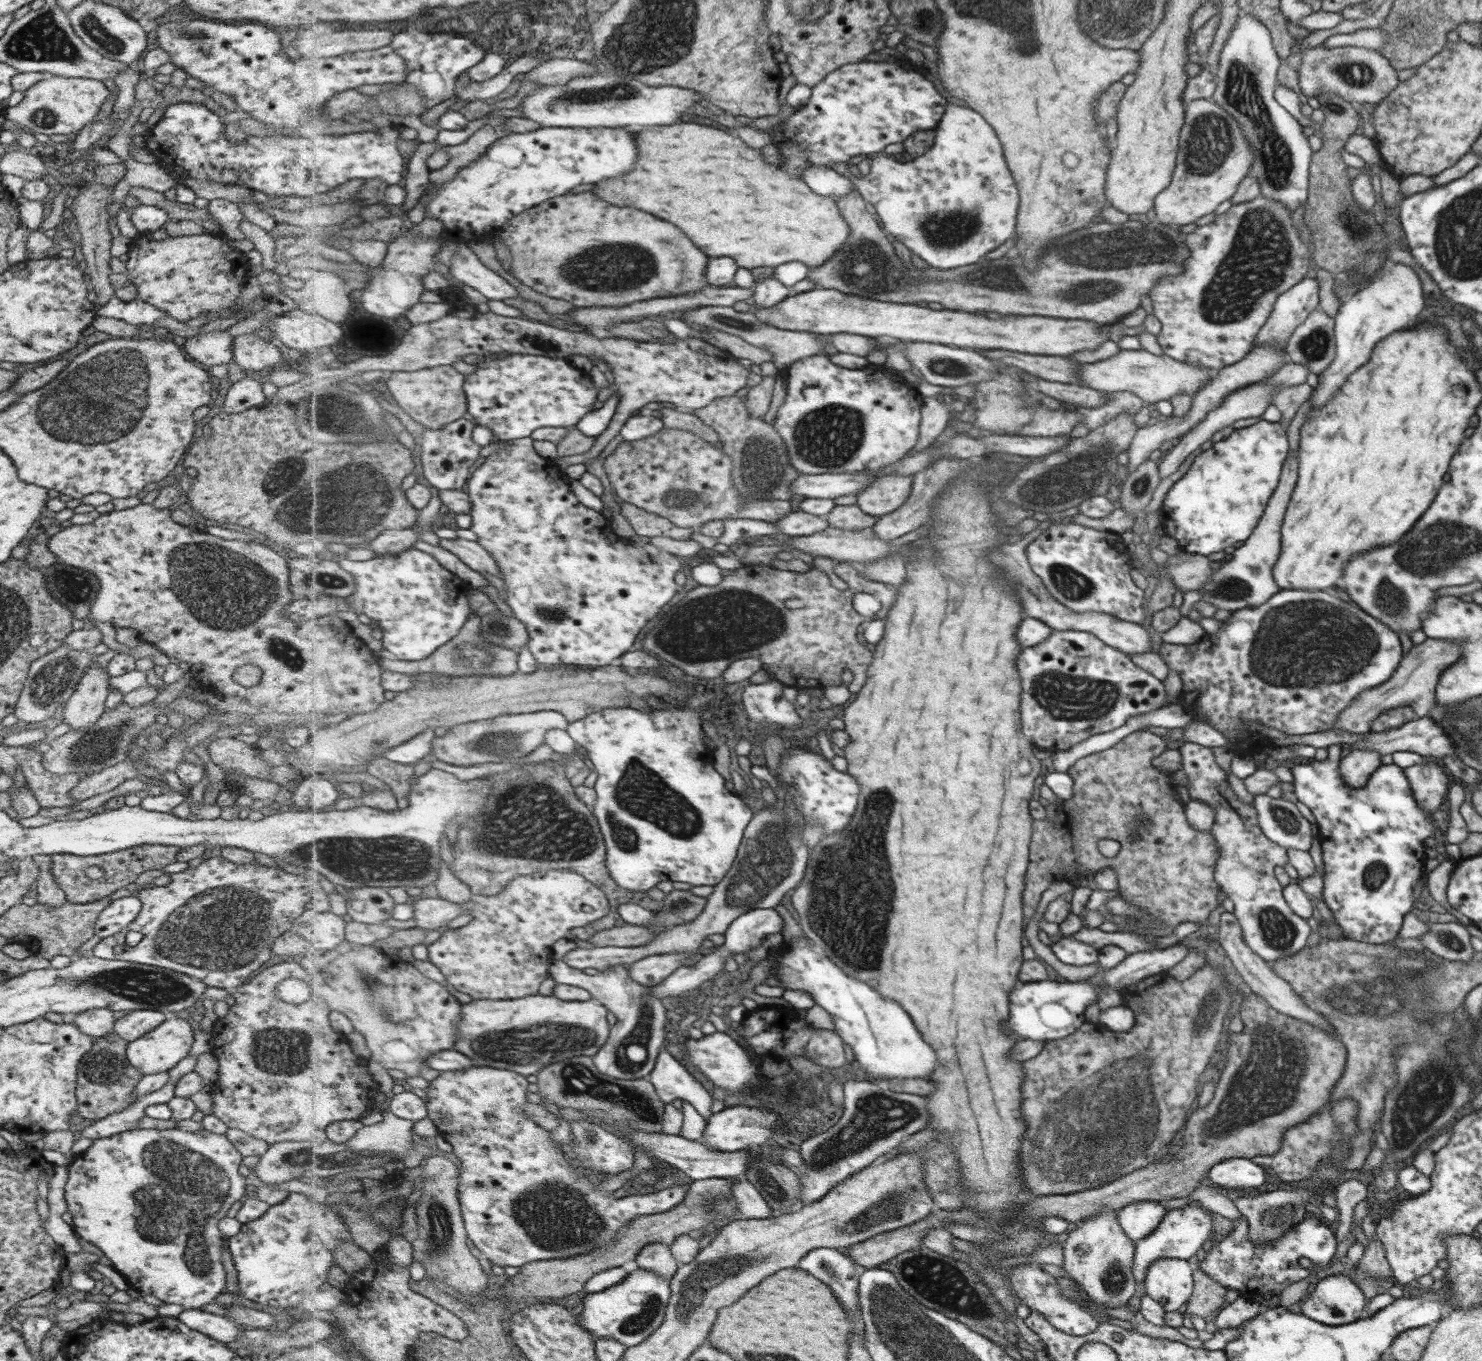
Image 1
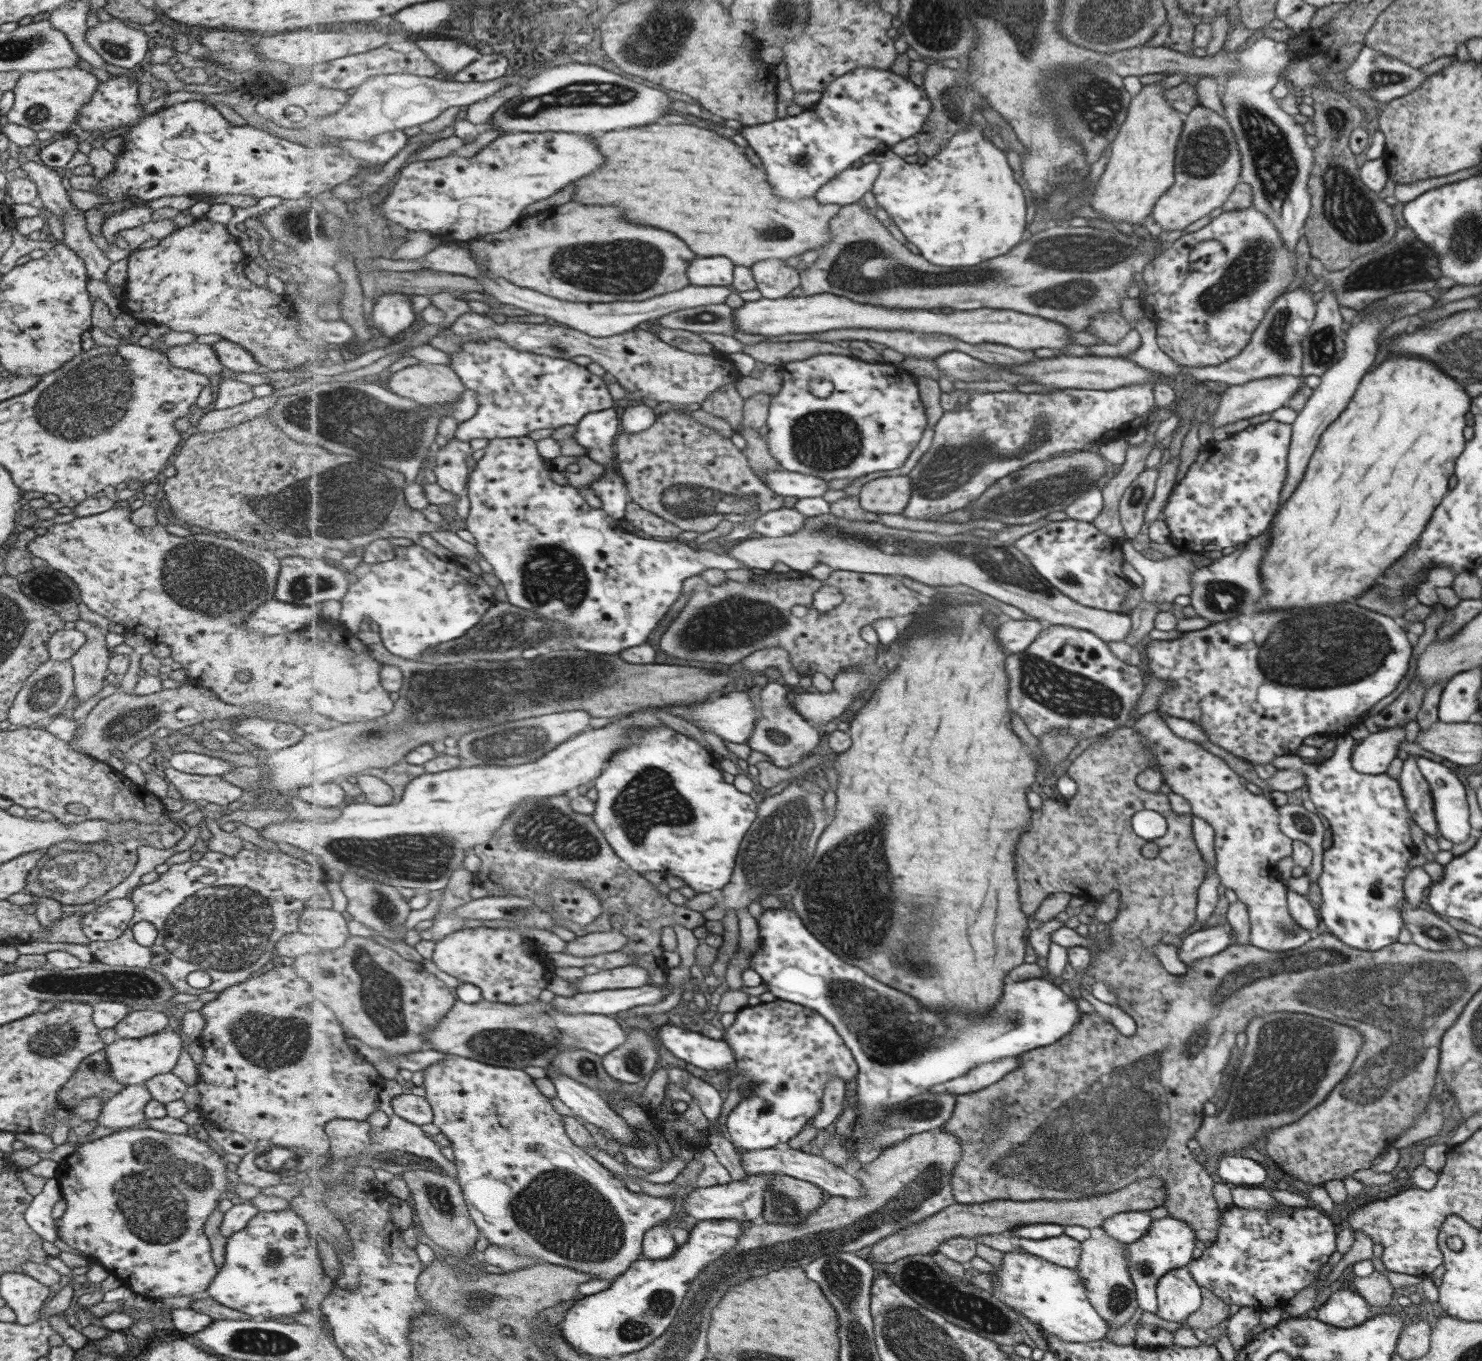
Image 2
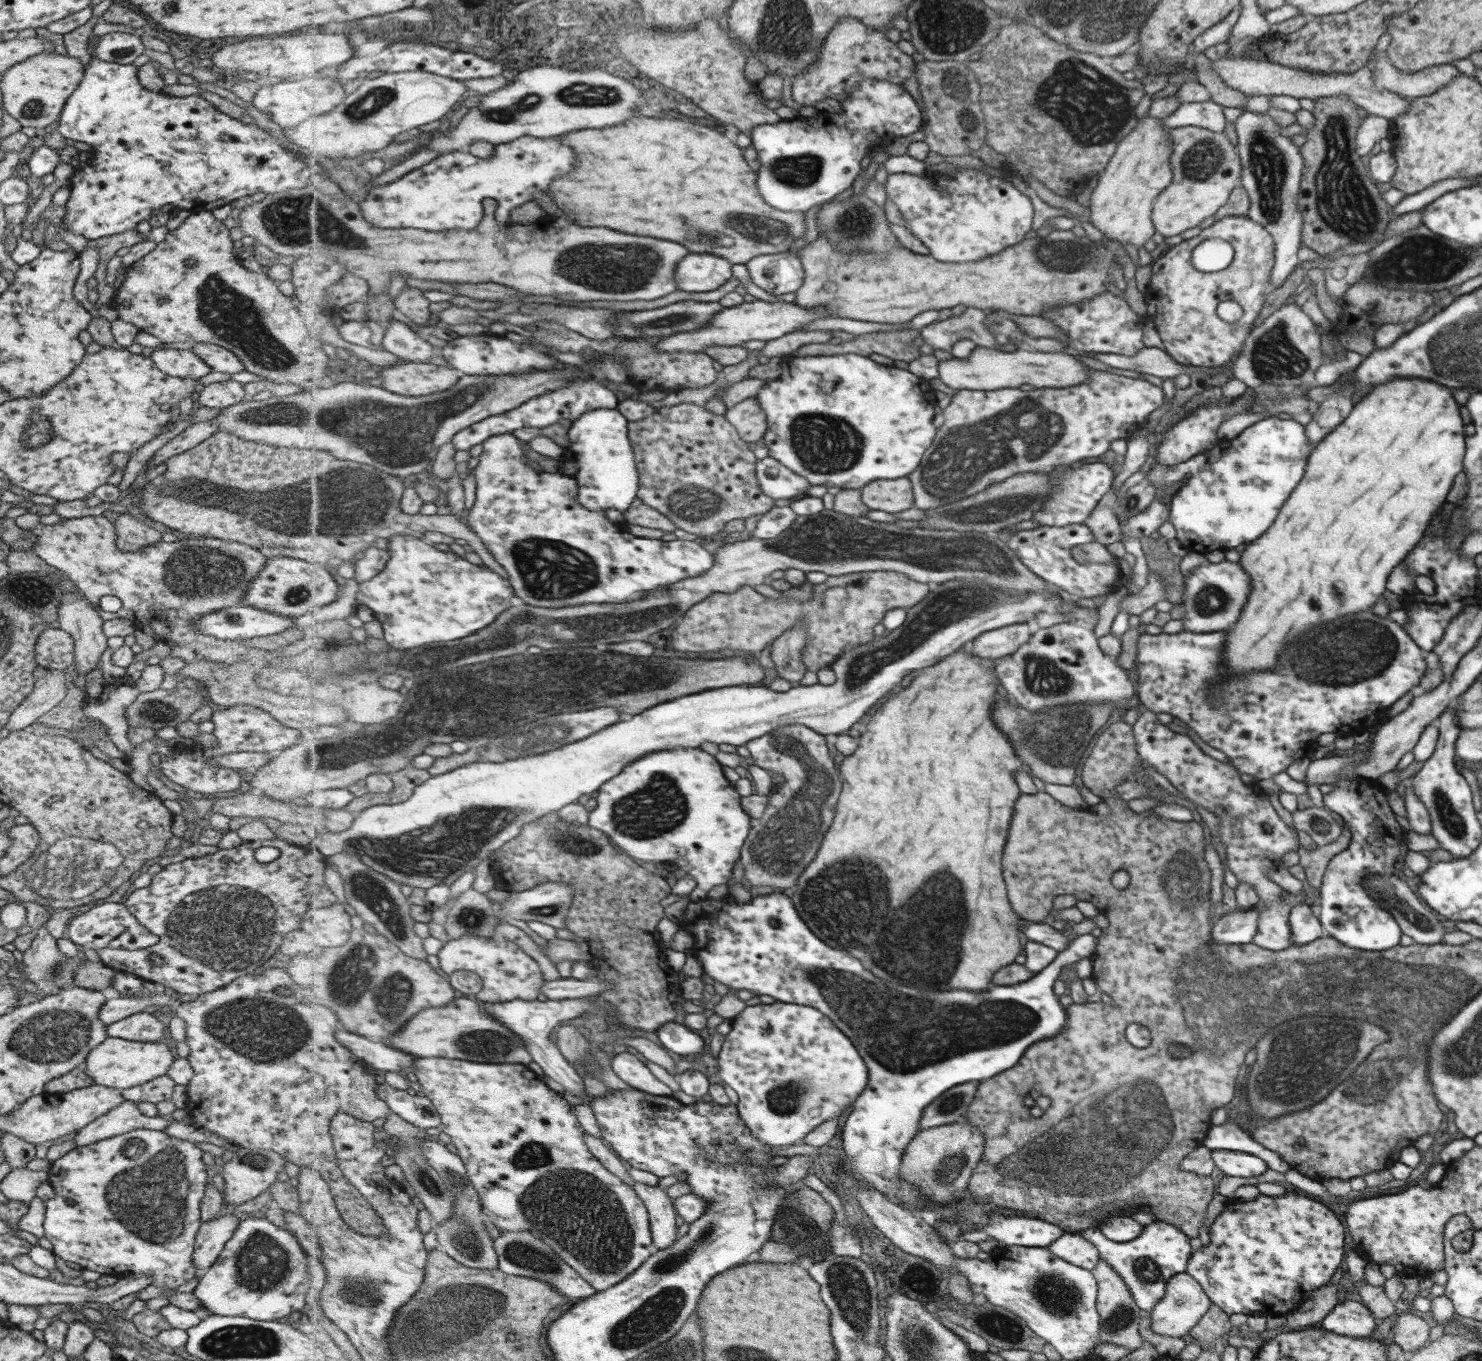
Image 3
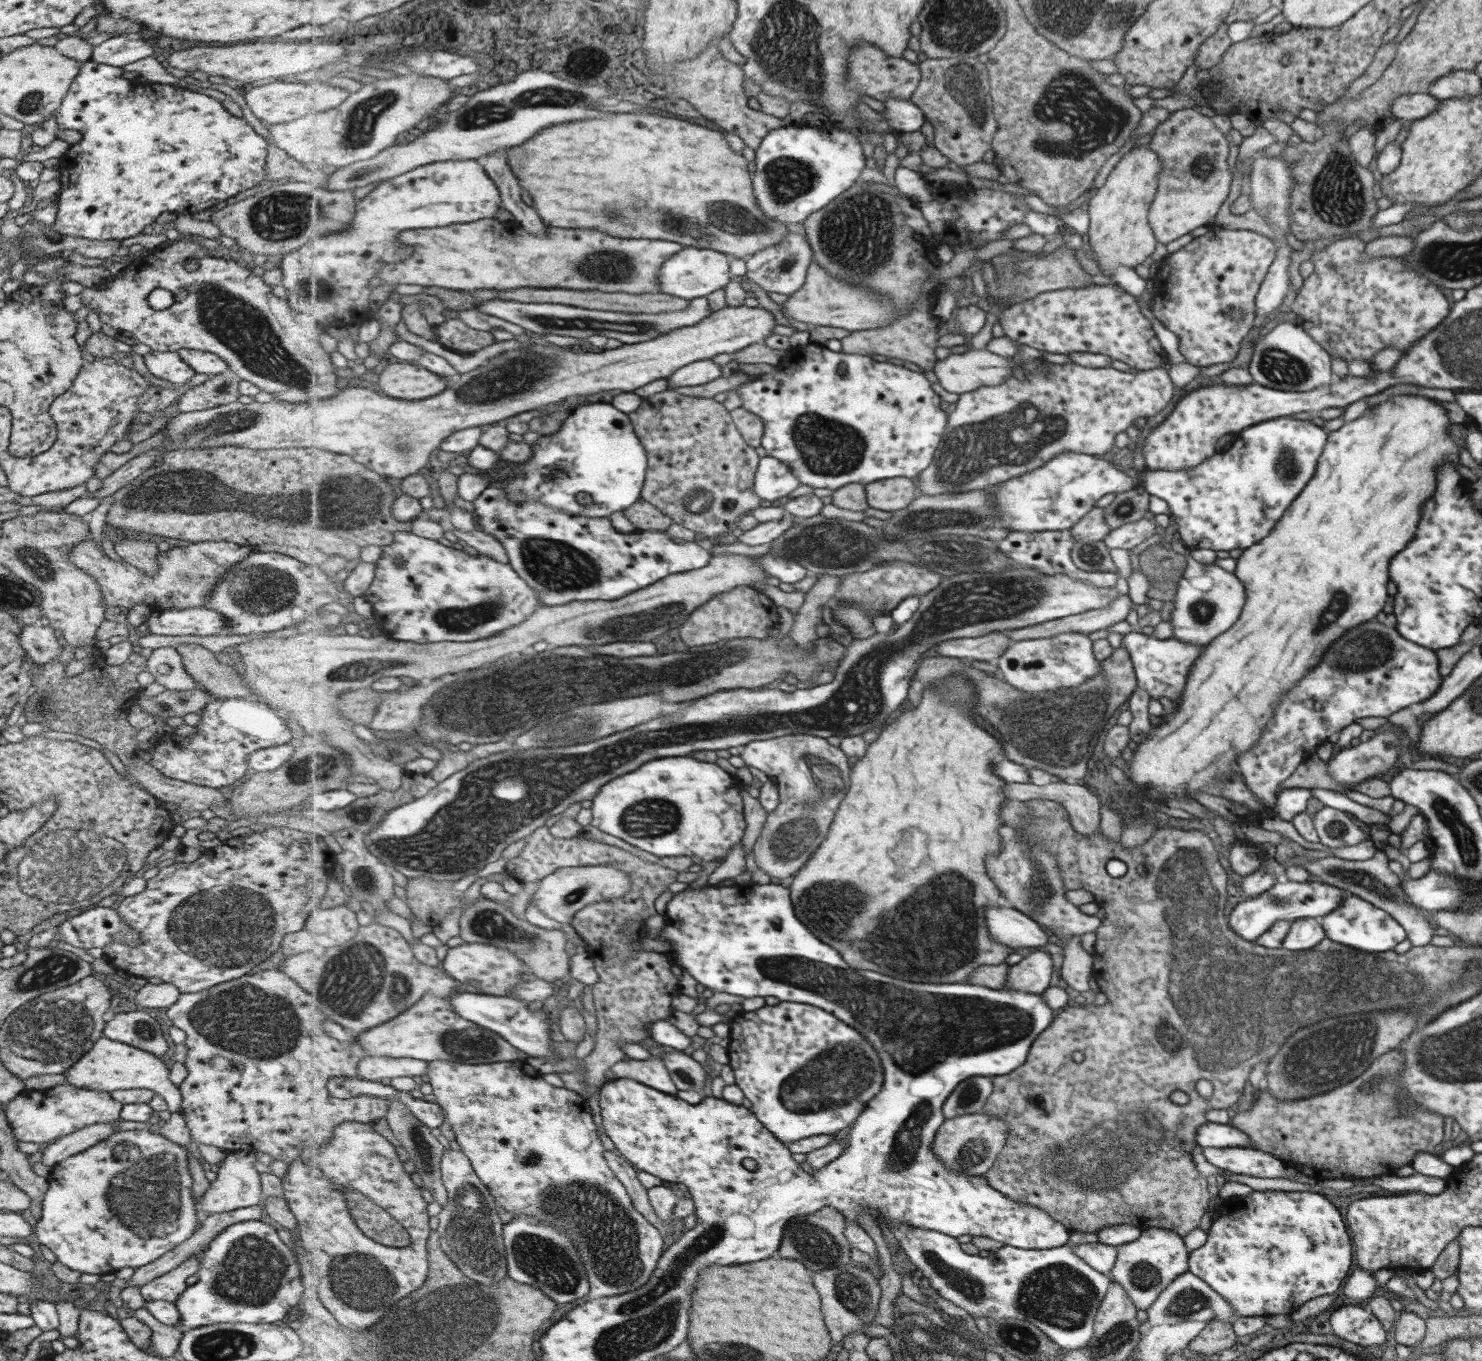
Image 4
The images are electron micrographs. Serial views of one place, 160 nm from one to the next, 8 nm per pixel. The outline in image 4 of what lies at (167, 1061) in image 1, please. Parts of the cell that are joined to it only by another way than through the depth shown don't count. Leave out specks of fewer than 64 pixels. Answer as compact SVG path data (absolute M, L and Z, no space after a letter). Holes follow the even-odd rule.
M104 1036L92 1046L90 1052L82 1056L82 1059L78 1060L64 1074L66 1074L68 1084L80 1089L108 1093L114 1090L152 1090L157 1096L166 1101L167 1110L171 1113L180 1112L181 1110L182 1093L180 1093L179 1087L170 1082L168 1078L169 1069L160 1057L128 1044L109 1040Z

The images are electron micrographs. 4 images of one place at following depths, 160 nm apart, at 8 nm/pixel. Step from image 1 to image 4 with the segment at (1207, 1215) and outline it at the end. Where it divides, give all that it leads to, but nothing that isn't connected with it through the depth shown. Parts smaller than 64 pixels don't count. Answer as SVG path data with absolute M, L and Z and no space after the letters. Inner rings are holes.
M1164 1228L1142 1229L1142 1234L1136 1240L1116 1248L1118 1254L1109 1272L1109 1279L1122 1285L1129 1297L1133 1299L1133 1303L1146 1311L1177 1276L1188 1272L1188 1254L1192 1254L1184 1246L1179 1233L1175 1233L1173 1229Z

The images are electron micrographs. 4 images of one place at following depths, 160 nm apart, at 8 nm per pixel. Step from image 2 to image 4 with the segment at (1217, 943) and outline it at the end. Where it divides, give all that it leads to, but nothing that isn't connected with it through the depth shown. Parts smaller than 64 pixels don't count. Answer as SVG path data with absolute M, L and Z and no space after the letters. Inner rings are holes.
M1283 879L1258 896L1238 903L1230 913L1230 928L1247 941L1255 941L1276 922L1306 917L1324 918L1341 907L1346 891L1325 882L1298 882Z

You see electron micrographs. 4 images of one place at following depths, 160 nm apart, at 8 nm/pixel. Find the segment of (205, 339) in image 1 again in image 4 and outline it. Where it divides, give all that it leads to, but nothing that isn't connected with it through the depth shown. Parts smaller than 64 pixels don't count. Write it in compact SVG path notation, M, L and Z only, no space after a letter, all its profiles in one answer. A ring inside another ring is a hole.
M151 351L143 358L148 370L154 376L168 380L177 386L189 381L195 375L191 366L186 364L176 352Z

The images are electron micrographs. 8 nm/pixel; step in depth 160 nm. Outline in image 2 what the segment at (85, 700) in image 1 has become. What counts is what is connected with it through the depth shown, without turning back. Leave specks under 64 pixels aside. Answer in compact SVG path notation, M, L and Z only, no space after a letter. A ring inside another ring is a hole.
M81 619L74 628L87 636L86 642L69 658L73 667L74 696L83 702L103 690L111 658L104 641L106 631Z

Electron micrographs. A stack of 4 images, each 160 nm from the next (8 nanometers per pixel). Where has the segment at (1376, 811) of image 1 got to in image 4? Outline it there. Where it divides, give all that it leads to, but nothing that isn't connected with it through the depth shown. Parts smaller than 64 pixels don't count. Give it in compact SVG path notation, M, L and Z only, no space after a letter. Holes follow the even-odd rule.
M1347 891L1341 907L1333 910L1324 918L1319 918L1319 921L1330 940L1364 952L1392 951L1397 944L1406 940L1408 935L1404 932L1402 925L1385 909L1378 909L1377 905Z

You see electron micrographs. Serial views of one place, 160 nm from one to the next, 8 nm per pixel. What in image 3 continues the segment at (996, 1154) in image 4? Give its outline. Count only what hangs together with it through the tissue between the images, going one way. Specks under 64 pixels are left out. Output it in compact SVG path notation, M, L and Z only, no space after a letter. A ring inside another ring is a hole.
M968 1121L921 1131L908 1148L901 1176L920 1187L924 1196L930 1197L937 1205L956 1199L967 1201L974 1171L984 1158L985 1141L985 1134Z

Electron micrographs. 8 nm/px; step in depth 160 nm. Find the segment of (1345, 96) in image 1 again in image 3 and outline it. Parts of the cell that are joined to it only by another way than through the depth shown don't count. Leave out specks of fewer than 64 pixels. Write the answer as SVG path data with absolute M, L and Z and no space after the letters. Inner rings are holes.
M1382 36L1377 52L1374 53L1376 65L1372 72L1372 79L1379 88L1414 100L1438 93L1461 74L1460 70L1450 63L1429 67L1416 73L1404 73L1396 69L1385 57L1390 40L1390 36Z

